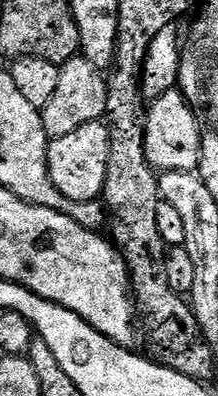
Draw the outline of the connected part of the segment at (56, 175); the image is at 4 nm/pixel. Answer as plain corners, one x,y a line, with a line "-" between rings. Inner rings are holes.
104,121
87,123
66,137
58,137
48,144
48,172
52,187
70,201
90,203
99,200
106,185
106,165
110,161
110,133

